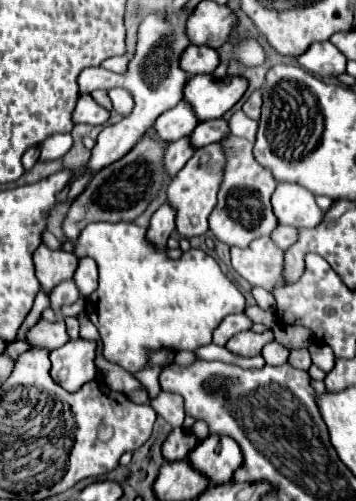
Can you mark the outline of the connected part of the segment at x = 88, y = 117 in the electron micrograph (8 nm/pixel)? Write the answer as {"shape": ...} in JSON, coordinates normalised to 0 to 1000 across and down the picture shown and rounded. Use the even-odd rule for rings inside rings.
{"shape":[[[228,190],[216,202],[216,214],[205,222],[205,242],[211,246],[244,246],[244,250],[289,250],[289,246],[301,246],[295,230],[306,238],[306,222],[295,226],[295,218],[278,214],[261,198]]]}

